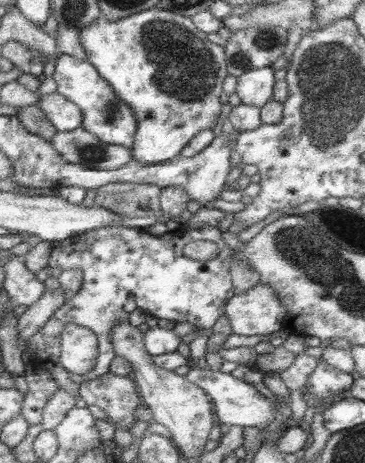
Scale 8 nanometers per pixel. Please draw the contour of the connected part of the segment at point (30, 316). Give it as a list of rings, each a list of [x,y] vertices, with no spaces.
[[[45,288],[42,296],[17,318],[18,339],[28,341],[32,335],[47,323],[52,317],[53,312],[63,305],[63,294],[60,288],[56,290],[47,290]]]

